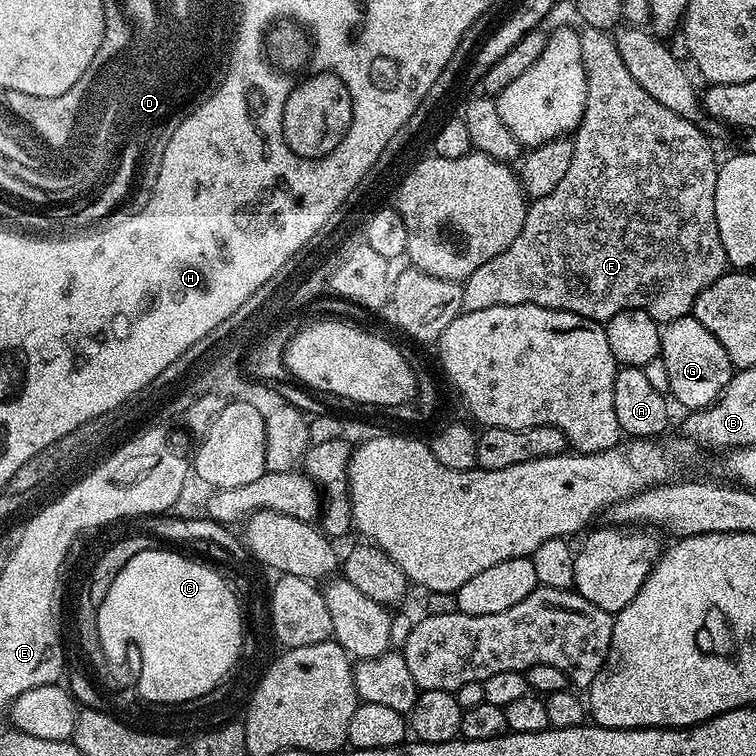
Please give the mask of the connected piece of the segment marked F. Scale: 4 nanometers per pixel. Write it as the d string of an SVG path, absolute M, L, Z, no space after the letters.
M587 26L579 29L580 45L582 46L582 66L586 70L586 84L588 90L586 92L586 110L582 114L582 122L576 128L572 145L574 146L574 159L570 161L570 166L566 169L566 175L562 178L562 182L558 182L558 186L554 190L550 190L550 194L546 194L546 198L538 198L531 201L528 205L528 213L526 214L526 222L522 226L522 230L518 234L518 238L514 238L514 242L510 242L510 246L506 246L506 250L502 250L502 254L497 254L495 258L490 258L490 262L486 262L483 266L478 266L478 270L474 270L474 274L470 274L464 281L464 289L462 290L462 306L464 311L473 312L474 310L486 310L486 306L522 306L523 304L533 304L534 306L542 306L543 308L560 308L564 312L573 312L587 320L595 320L597 322L607 322L610 318L614 318L614 314L618 314L622 310L646 310L646 314L650 314L650 318L654 318L657 324L663 326L674 322L678 318L689 315L694 306L694 302L698 298L698 294L706 286L710 286L710 282L714 282L723 272L729 271L730 262L726 258L726 250L722 250L722 238L718 234L718 218L714 210L714 190L716 189L716 174L718 171L718 159L712 153L713 141L708 138L699 127L692 124L686 118L679 117L673 111L668 110L665 106L655 98L650 98L638 82L634 80L630 71L626 70L626 65L622 62L622 56L618 52L613 33L603 28L590 28Z

